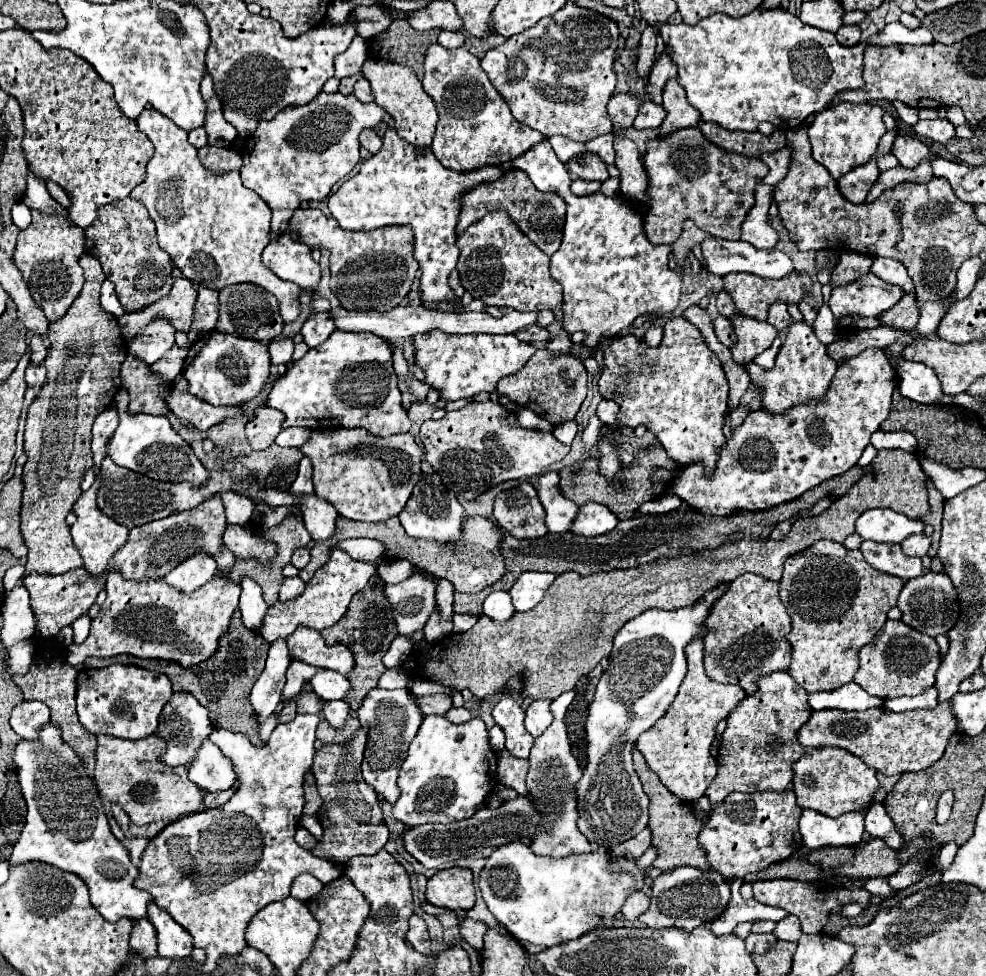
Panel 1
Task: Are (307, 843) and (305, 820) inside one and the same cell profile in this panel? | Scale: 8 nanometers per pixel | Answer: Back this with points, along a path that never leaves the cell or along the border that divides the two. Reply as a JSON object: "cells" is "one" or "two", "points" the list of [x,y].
{"cells":"two","points":[[299,825],[306,828],[306,830],[309,830],[312,836],[318,839]]}

